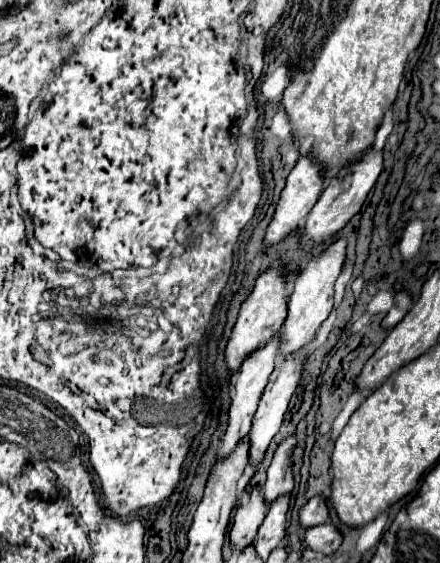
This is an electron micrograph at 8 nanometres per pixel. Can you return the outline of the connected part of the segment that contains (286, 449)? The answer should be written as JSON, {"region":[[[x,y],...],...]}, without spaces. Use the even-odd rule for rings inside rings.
{"region":[[[292,434],[286,440],[282,440],[274,452],[274,460],[268,468],[268,480],[264,486],[264,498],[268,500],[268,504],[270,504],[270,500],[276,500],[276,496],[288,494],[294,490],[292,452],[294,452],[296,444],[298,444],[296,434]]]}

